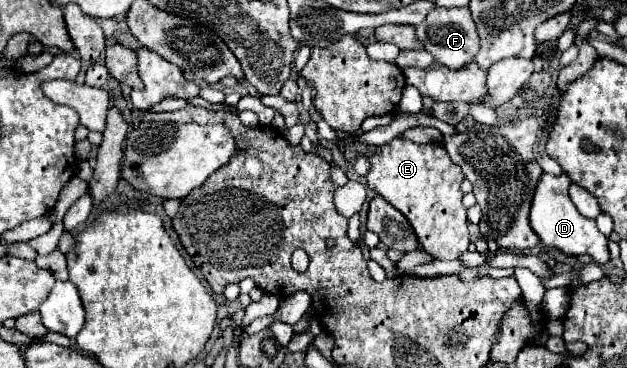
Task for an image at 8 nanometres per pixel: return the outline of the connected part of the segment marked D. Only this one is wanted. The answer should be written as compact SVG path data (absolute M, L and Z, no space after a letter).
M543 173L539 187L535 189L533 201L531 201L531 211L529 211L529 223L531 229L537 233L537 237L541 239L543 245L553 247L563 251L565 255L589 255L593 257L595 263L605 265L609 263L609 249L607 249L607 237L597 229L593 219L583 217L577 207L573 205L573 201L569 199L569 189L571 179L567 177L567 173L563 173L561 177Z

